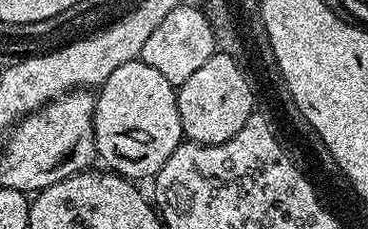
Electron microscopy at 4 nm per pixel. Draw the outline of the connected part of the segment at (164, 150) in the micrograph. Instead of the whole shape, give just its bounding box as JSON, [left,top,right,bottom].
[94,58,184,181]

